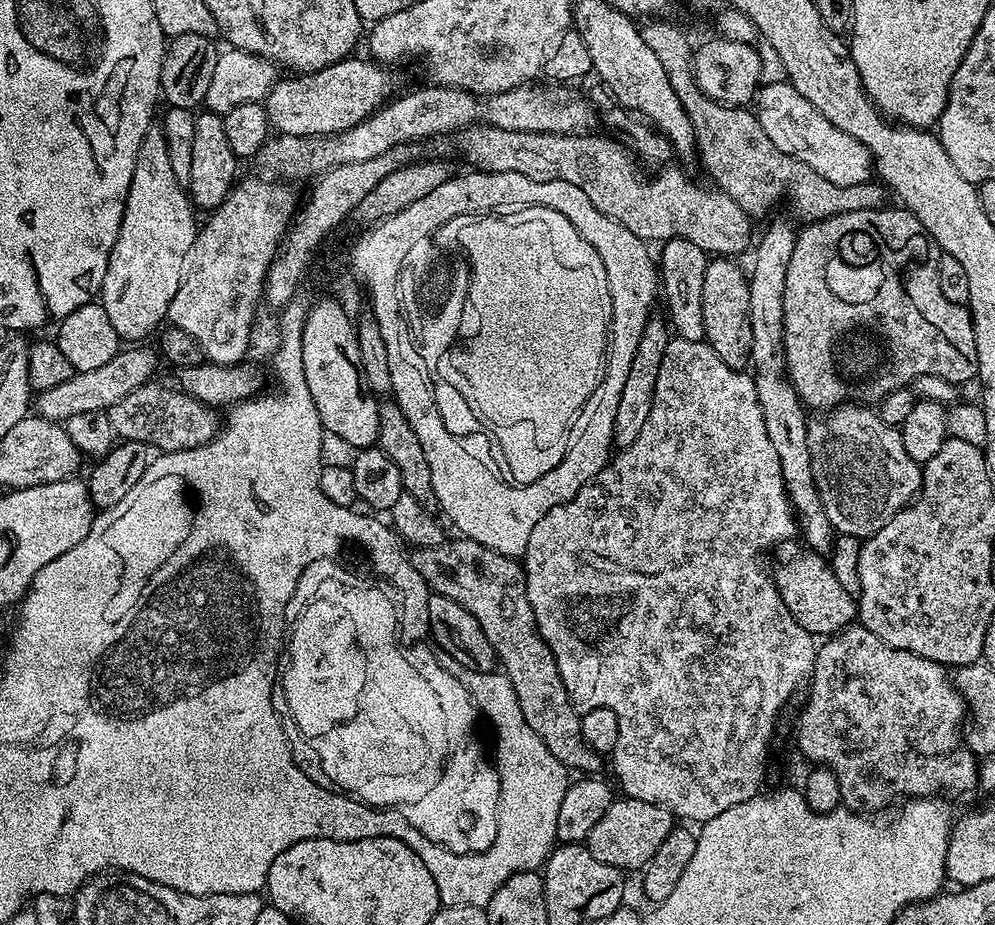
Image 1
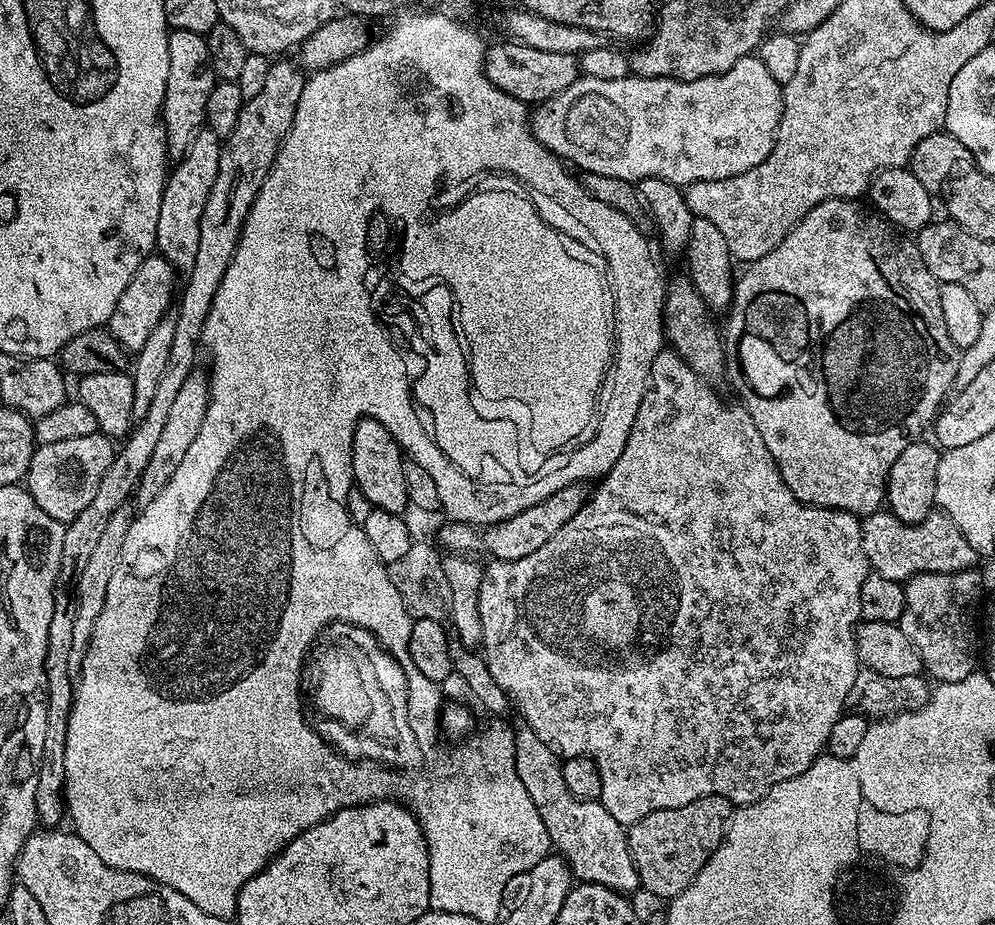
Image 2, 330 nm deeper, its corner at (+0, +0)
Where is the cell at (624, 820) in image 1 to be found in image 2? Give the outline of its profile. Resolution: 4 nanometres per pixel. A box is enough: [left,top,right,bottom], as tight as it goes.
[628,796,734,902]

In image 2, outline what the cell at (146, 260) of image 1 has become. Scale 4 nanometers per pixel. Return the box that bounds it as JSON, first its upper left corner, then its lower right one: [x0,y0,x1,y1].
[164,29,218,161]

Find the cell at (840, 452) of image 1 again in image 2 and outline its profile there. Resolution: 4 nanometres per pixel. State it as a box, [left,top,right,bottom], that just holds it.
[862,510,978,582]

